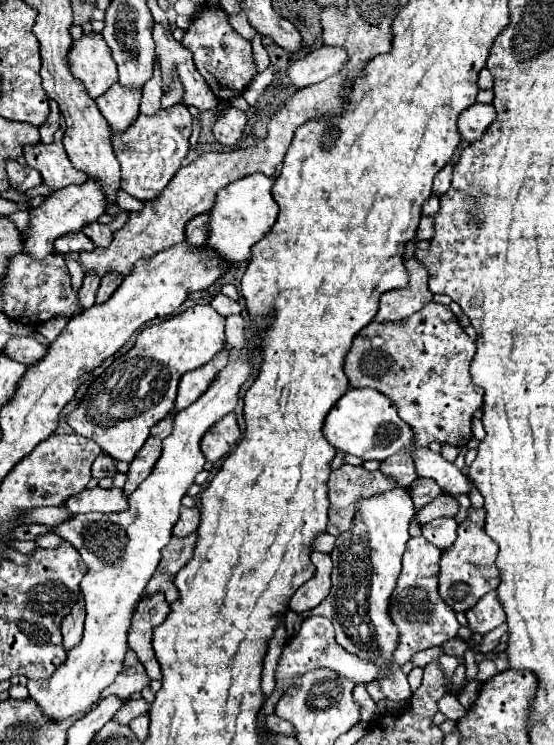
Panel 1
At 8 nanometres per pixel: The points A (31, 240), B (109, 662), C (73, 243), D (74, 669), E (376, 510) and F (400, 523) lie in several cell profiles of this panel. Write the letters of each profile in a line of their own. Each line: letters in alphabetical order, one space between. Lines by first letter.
A
B D
C
E F

